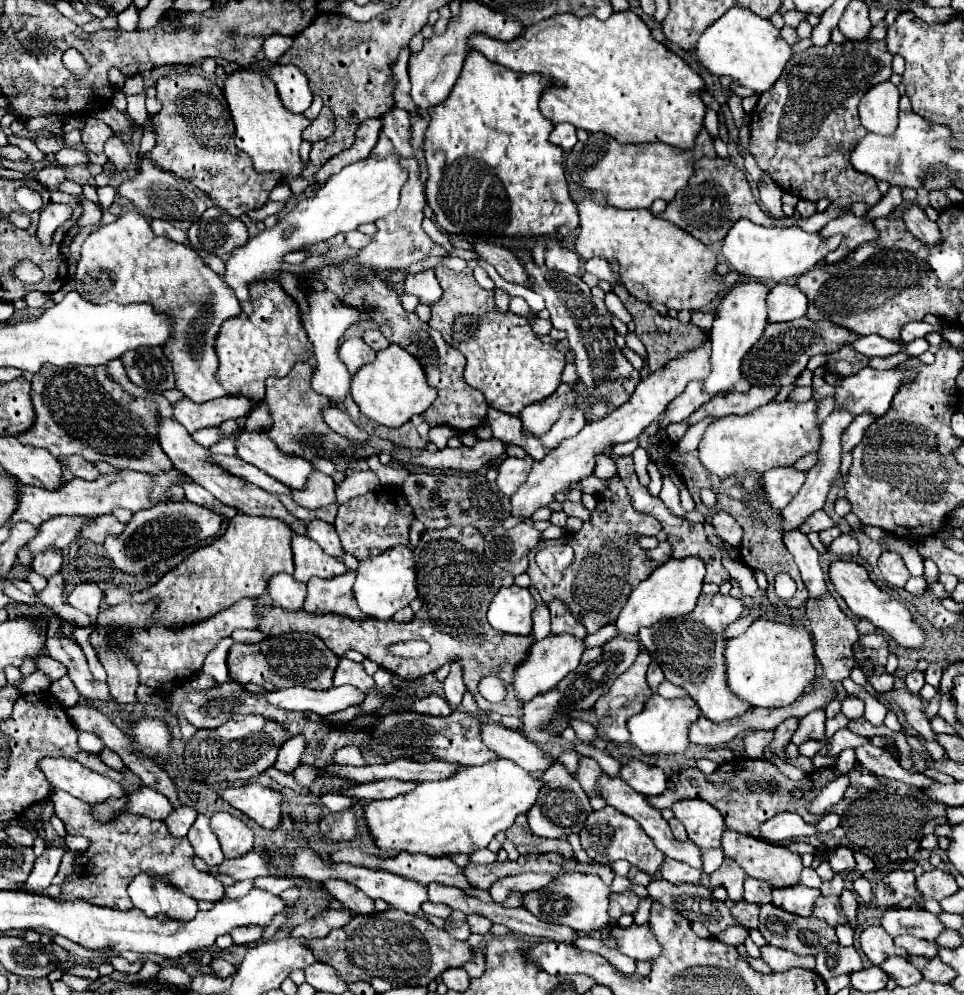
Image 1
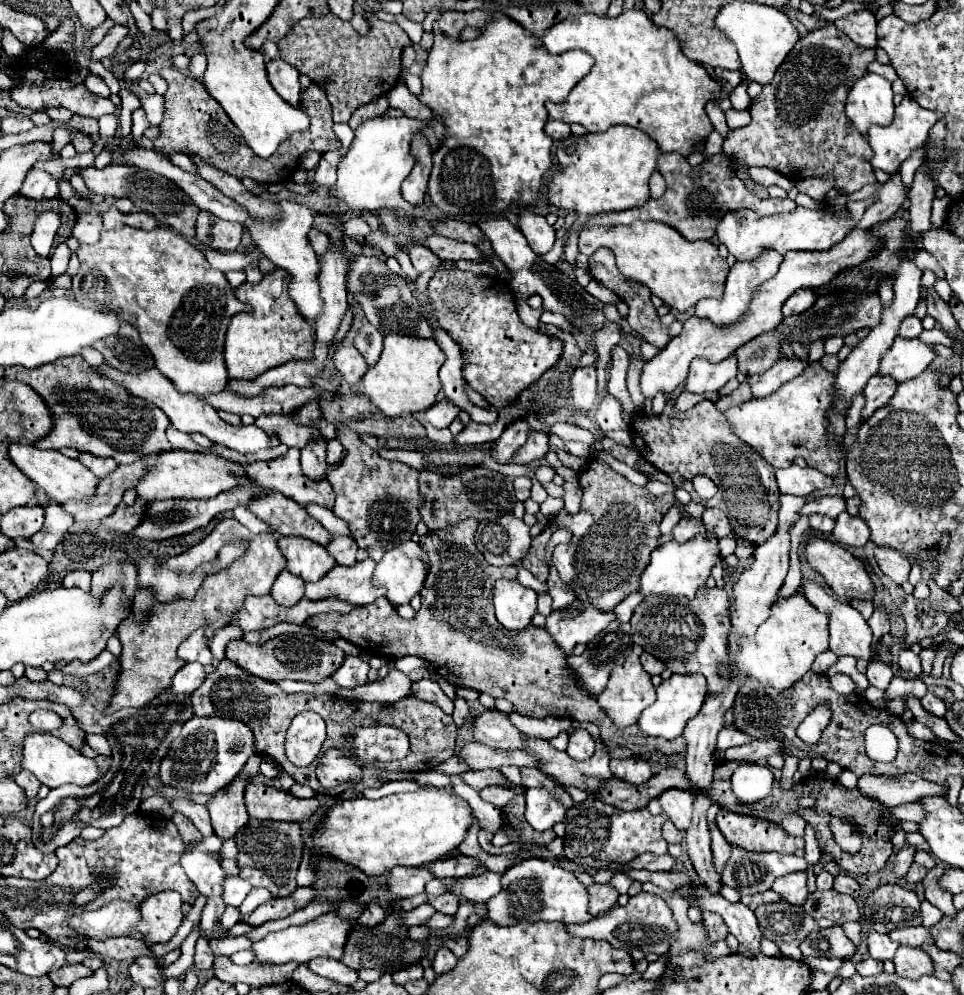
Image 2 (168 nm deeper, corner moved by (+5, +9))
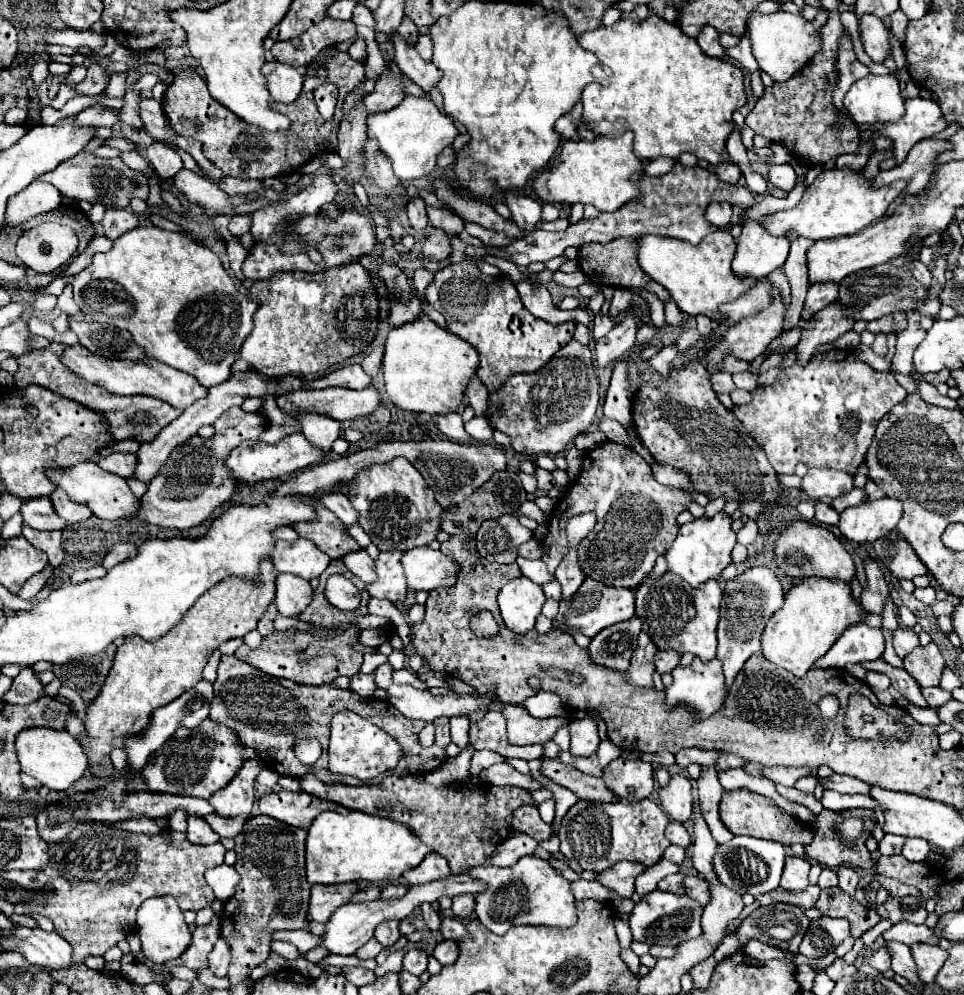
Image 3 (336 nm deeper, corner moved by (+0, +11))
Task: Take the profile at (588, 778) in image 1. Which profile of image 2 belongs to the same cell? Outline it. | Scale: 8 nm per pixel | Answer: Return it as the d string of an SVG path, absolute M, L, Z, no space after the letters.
M576 729L572 735L570 735L570 743L568 743L568 749L566 753L576 759L576 761L586 761L594 755L596 751L596 743L592 739L592 735L586 731L586 729Z

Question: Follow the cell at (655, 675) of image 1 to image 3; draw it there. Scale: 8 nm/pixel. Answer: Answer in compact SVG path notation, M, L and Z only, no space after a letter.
M667 649L667 651L659 651L657 657L655 657L655 667L657 671L663 675L663 673L671 673L677 665L679 665L679 659L681 659L681 653L673 651L673 649Z

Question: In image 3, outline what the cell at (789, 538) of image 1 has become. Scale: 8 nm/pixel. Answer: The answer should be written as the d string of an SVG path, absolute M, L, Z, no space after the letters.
M865 623L851 625L837 643L815 661L815 667L829 669L829 667L845 667L847 663L861 663L861 661L875 661L885 651L885 637L881 629L873 629Z

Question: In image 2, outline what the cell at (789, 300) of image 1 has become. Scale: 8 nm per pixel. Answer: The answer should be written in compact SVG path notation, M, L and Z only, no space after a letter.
M802 287L802 289L794 291L794 295L790 295L790 297L786 299L786 303L784 303L784 307L782 307L782 313L784 313L784 315L792 315L792 313L798 315L800 311L806 311L806 309L812 305L812 301L816 301L814 291L808 289L808 287Z

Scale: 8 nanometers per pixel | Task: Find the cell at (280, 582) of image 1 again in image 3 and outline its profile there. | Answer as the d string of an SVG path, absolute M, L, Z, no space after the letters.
M287 573L277 575L277 595L275 605L281 615L297 617L313 599L313 589L309 581L301 577L293 577Z

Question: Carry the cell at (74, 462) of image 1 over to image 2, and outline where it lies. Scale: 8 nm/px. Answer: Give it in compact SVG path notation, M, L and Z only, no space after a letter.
M80 453L78 455L78 461L82 463L82 465L86 465L96 477L106 477L108 473L112 473L116 467L118 467L118 463L114 461L114 459L100 459L100 457L96 457L96 455L88 455L88 453Z

